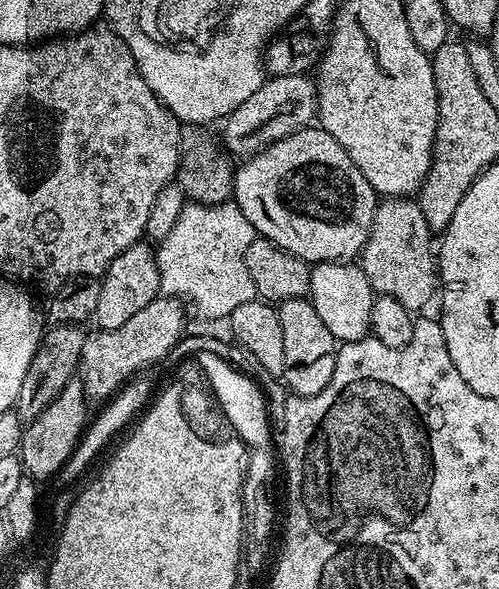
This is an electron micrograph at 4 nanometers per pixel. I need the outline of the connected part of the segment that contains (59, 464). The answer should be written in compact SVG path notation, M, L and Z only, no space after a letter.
M71 380L62 388L62 392L58 392L58 396L54 396L46 412L42 412L33 422L23 427L18 457L27 477L33 480L55 479L76 446L82 441L82 435L90 422L88 406L90 407L90 402L84 396L83 382Z

